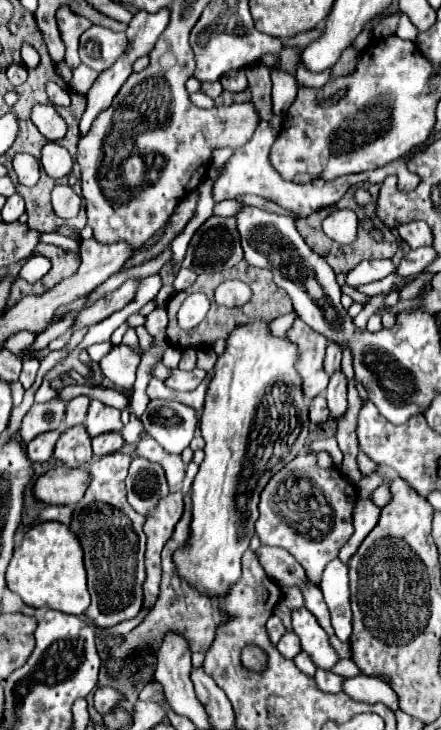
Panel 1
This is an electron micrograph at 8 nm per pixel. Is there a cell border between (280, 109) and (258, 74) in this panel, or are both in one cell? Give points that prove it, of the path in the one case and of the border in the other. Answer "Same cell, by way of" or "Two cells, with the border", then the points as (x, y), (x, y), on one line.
Two cells, with the border (272, 68), (271, 79), (273, 88), (271, 91), (271, 95), (273, 102), (273, 111), (275, 115)

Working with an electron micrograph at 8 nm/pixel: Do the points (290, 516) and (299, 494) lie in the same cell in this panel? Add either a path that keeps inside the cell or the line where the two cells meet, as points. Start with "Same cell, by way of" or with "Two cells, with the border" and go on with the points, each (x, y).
Same cell, by way of (295, 514)

